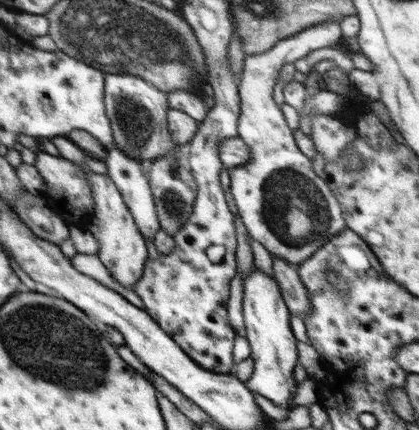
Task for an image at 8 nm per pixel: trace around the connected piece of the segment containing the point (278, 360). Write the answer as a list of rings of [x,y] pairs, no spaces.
[[[253,270],[244,277],[244,298],[242,303],[246,338],[251,347],[253,358],[253,373],[245,385],[251,390],[263,395],[288,409],[292,407],[292,399],[298,386],[294,378],[294,369],[298,366],[297,339],[289,326],[290,311],[284,302],[281,289],[276,280],[263,274],[261,270]]]

